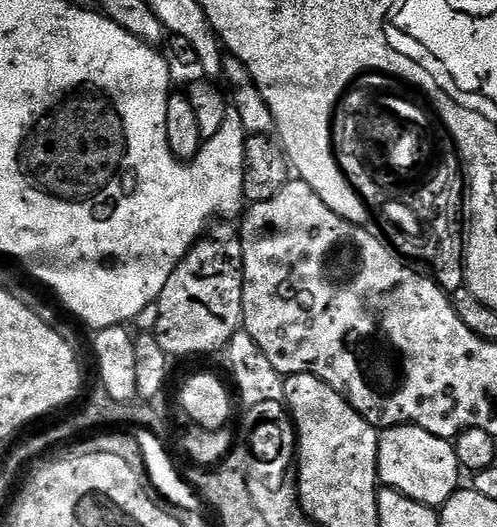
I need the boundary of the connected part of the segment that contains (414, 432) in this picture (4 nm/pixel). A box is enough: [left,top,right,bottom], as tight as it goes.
[376,425,462,507]

